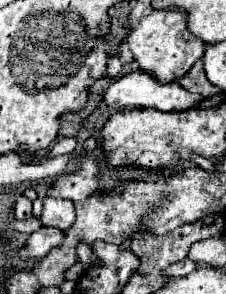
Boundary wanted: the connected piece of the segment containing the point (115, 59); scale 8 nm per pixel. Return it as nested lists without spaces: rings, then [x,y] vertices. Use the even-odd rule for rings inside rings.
[[[123,42],[120,46],[119,52],[108,60],[106,76],[109,78],[115,78],[121,71],[122,62],[120,60],[120,53],[126,42]]]

